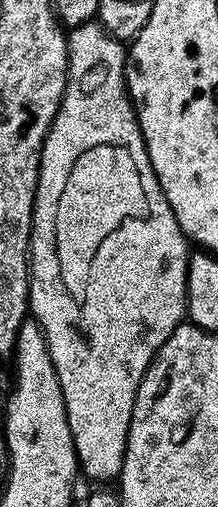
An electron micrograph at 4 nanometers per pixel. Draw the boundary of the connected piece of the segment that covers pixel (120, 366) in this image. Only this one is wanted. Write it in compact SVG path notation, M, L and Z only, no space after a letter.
M99 23L76 25L67 38L67 86L61 99L61 107L51 124L49 135L43 144L39 182L33 211L31 228L31 290L29 291L29 313L43 337L47 341L47 350L53 359L57 379L67 408L69 427L73 435L75 453L79 457L82 476L92 477L95 483L114 482L123 470L123 452L127 450L127 436L131 426L131 416L135 406L135 396L141 379L147 368L159 353L159 348L175 334L175 328L184 324L187 311L187 265L189 242L183 236L181 227L175 218L175 212L169 207L157 175L151 166L147 154L147 144L139 130L139 119L135 116L135 107L127 91L125 72L125 45L107 32Z

